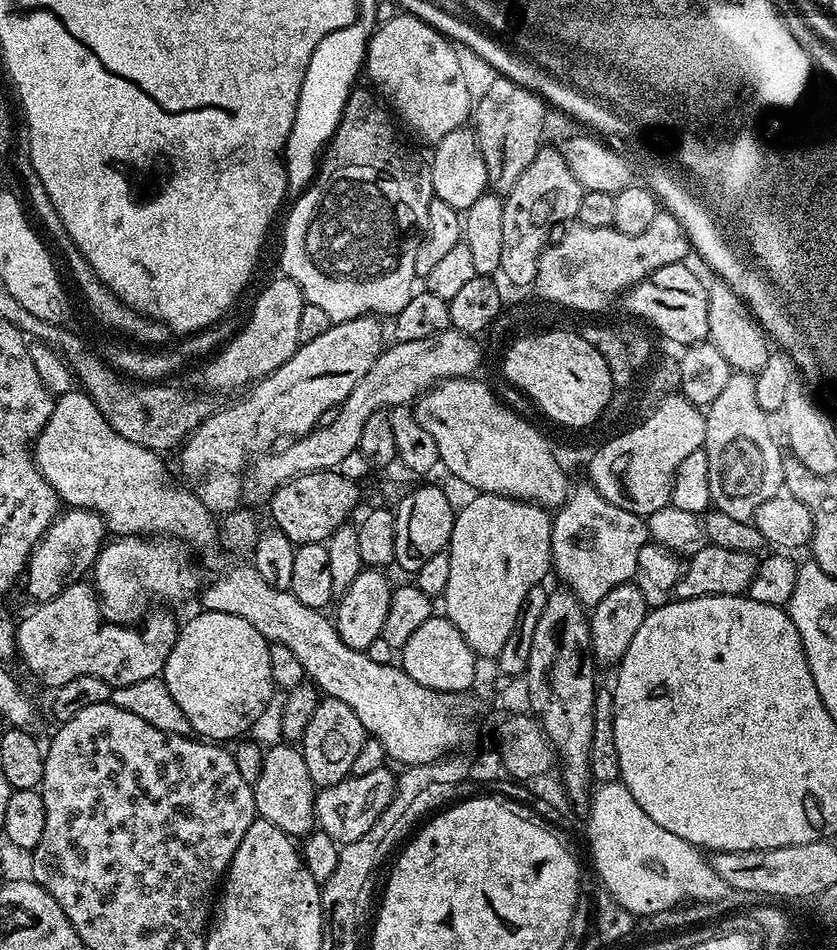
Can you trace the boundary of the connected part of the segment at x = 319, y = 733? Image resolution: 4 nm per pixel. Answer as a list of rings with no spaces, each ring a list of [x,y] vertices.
[[[321,699],[298,741],[298,747],[306,758],[306,770],[310,770],[310,778],[317,789],[329,788],[352,775],[354,761],[362,751],[365,739],[366,733],[362,722],[358,722],[358,714],[354,714],[346,702]]]

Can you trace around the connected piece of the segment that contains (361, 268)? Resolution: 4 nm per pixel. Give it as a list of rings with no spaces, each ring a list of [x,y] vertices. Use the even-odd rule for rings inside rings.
[[[357,86],[348,96],[316,176],[288,212],[284,241],[280,244],[280,268],[284,271],[281,273],[300,287],[307,303],[319,306],[334,322],[373,314],[395,318],[398,310],[410,302],[412,283],[418,280],[416,255],[422,226],[428,223],[430,202],[434,198],[429,161],[400,141],[389,109],[375,91],[365,88]]]

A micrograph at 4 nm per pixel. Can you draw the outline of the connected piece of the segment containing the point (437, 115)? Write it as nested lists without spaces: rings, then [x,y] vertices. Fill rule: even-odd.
[[[398,14],[373,32],[372,41],[368,43],[366,76],[372,79],[371,87],[383,97],[387,107],[397,117],[400,115],[422,139],[435,142],[446,138],[446,134],[465,127],[474,112],[474,92],[472,96],[468,89],[468,76],[460,65],[459,54],[461,55],[453,41],[441,32],[436,32],[426,22],[407,14]]]

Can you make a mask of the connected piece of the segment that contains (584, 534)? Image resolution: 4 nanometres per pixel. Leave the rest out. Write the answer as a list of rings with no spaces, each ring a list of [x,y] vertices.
[[[583,482],[571,489],[568,499],[555,509],[552,516],[552,566],[555,575],[560,575],[566,587],[580,599],[585,606],[594,606],[614,590],[614,586],[629,583],[636,575],[638,566],[638,550],[649,543],[648,526],[643,516],[630,514],[630,510],[622,510],[622,506],[614,506],[598,494],[591,482]]]

